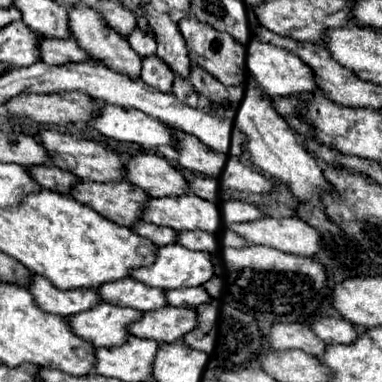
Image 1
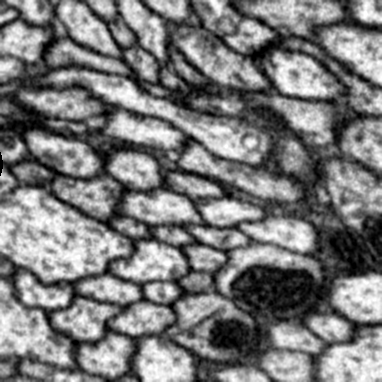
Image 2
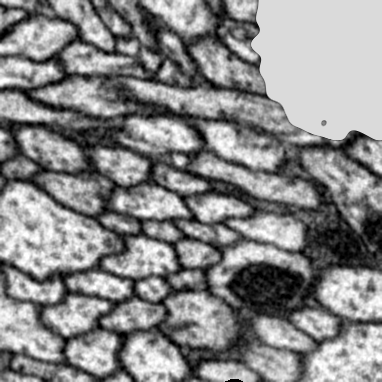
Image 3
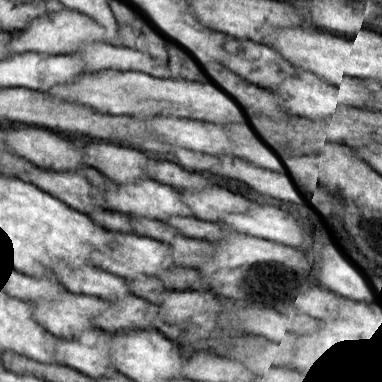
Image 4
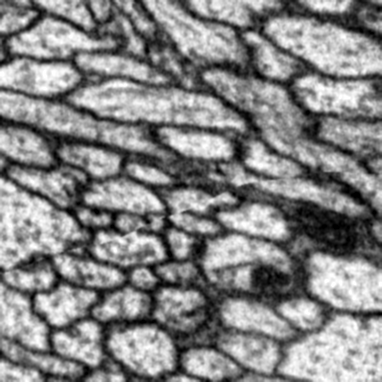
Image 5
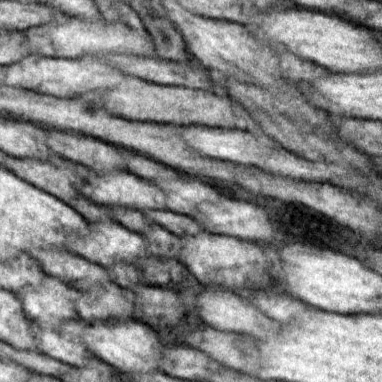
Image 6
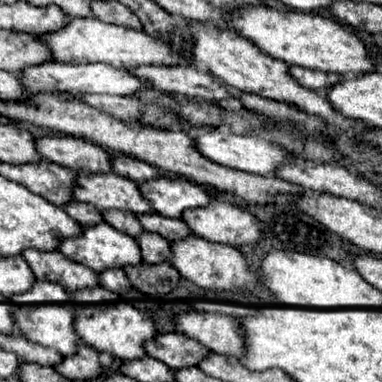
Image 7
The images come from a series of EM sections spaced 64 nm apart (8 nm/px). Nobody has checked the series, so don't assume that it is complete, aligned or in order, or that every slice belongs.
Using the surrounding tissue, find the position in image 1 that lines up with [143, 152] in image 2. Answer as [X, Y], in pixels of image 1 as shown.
[152, 153]

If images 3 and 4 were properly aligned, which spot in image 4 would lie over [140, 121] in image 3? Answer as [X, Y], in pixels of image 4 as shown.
[148, 118]

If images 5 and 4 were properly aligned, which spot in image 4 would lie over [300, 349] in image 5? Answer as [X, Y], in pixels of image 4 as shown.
[303, 336]

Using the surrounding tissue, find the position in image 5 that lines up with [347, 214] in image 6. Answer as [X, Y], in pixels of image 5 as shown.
[355, 212]

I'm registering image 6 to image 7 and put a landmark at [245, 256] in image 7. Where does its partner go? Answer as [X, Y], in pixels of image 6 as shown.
[245, 247]

